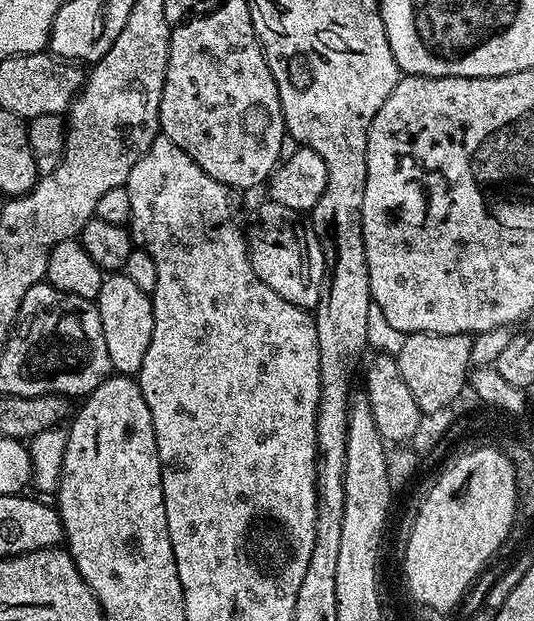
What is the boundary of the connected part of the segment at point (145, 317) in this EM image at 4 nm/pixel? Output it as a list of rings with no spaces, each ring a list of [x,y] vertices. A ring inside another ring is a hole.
[[[113,272],[102,277],[99,296],[95,301],[99,320],[103,324],[103,340],[107,340],[107,356],[111,356],[113,370],[121,376],[140,375],[143,356],[147,356],[147,344],[151,344],[152,297],[123,272]]]

